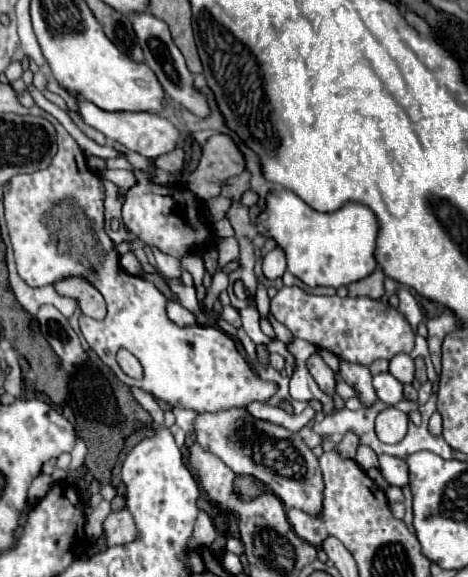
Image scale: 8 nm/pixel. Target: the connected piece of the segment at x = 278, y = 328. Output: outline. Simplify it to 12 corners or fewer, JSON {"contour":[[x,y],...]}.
{"contour":[[272,315],[268,321],[272,323],[276,337],[284,343],[292,341],[290,333],[282,323],[278,323]]}

